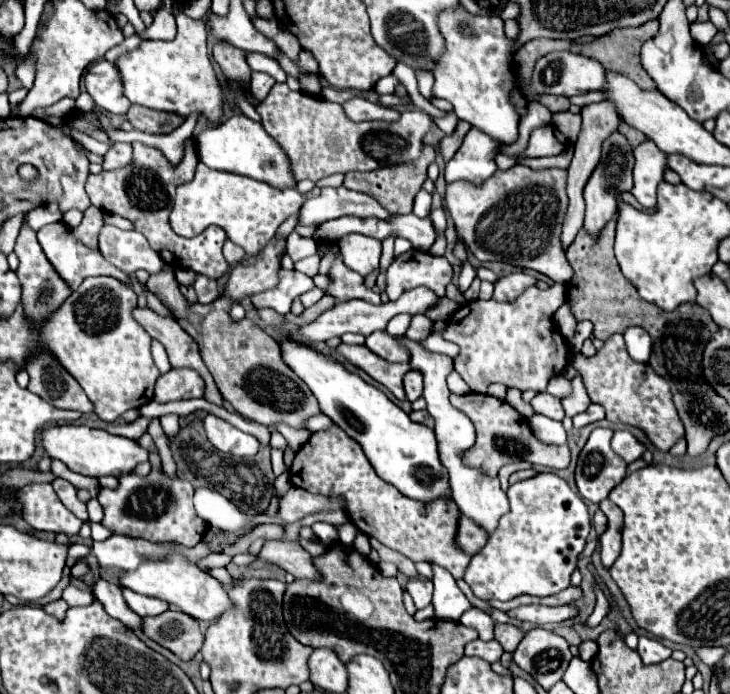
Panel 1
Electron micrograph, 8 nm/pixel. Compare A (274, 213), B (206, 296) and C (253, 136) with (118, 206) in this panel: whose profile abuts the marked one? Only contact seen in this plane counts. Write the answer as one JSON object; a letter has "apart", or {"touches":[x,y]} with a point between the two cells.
{"A":{"touches":[172,208]},"B":{"touches":[207,276]},"C":{"touches":[195,151]}}

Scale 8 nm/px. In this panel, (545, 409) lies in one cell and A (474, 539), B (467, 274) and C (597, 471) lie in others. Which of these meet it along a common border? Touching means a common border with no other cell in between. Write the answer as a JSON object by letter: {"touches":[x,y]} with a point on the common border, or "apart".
{"A":"apart","B":"apart","C":"apart"}

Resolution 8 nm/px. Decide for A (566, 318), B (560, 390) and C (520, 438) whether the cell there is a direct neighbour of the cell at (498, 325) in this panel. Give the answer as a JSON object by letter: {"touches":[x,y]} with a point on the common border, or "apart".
{"A":{"touches":[556,326]},"B":{"touches":[549,380]},"C":{"touches":[478,392]}}

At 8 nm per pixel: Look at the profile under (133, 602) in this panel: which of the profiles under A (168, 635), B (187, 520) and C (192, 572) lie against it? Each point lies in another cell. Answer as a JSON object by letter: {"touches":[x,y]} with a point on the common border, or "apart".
{"A":{"touches":[156,614]},"B":"apart","C":{"touches":[148,596]}}

